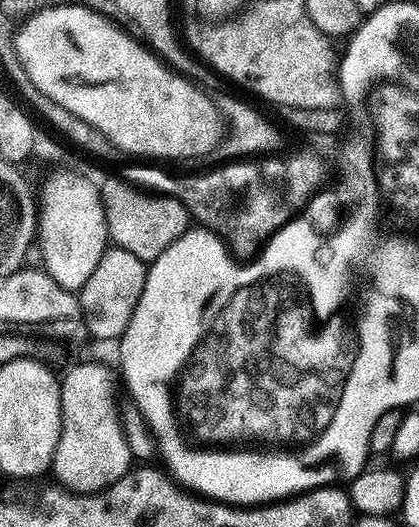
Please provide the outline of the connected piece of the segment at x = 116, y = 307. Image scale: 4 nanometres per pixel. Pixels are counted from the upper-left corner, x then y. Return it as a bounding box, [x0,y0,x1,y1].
[78,246,148,341]

